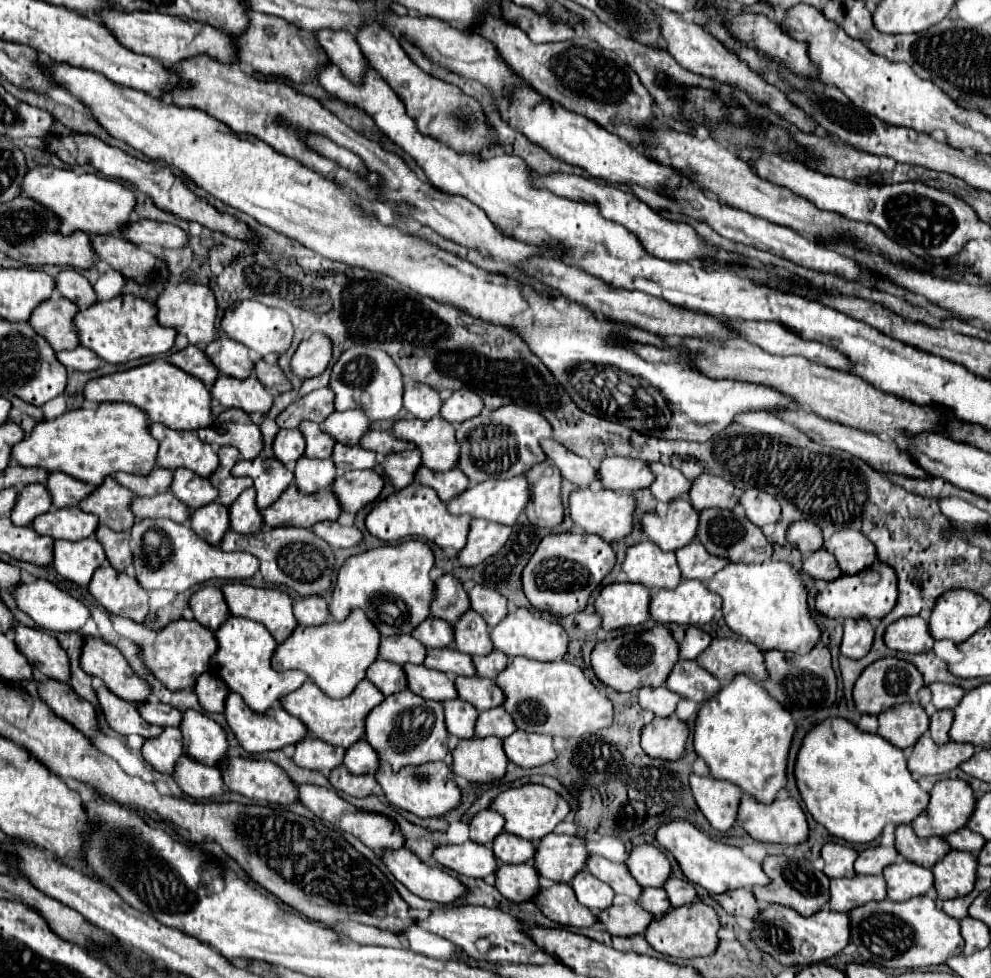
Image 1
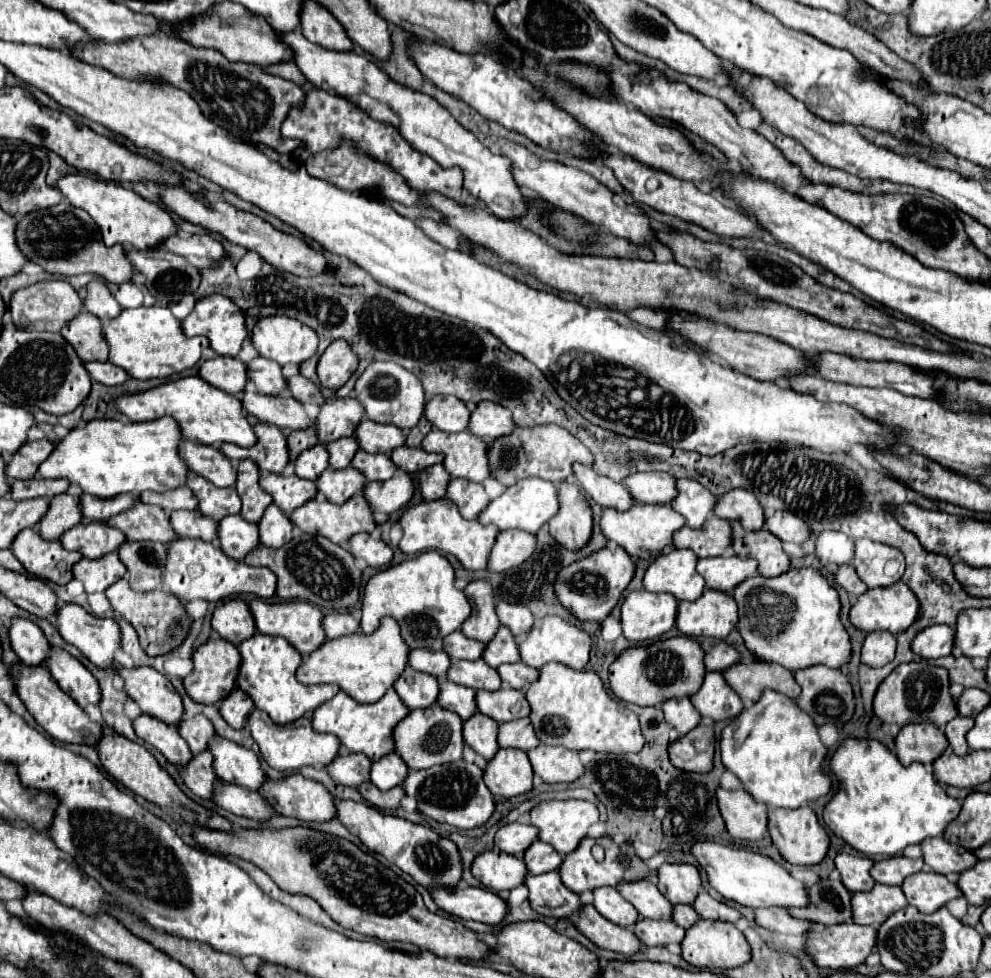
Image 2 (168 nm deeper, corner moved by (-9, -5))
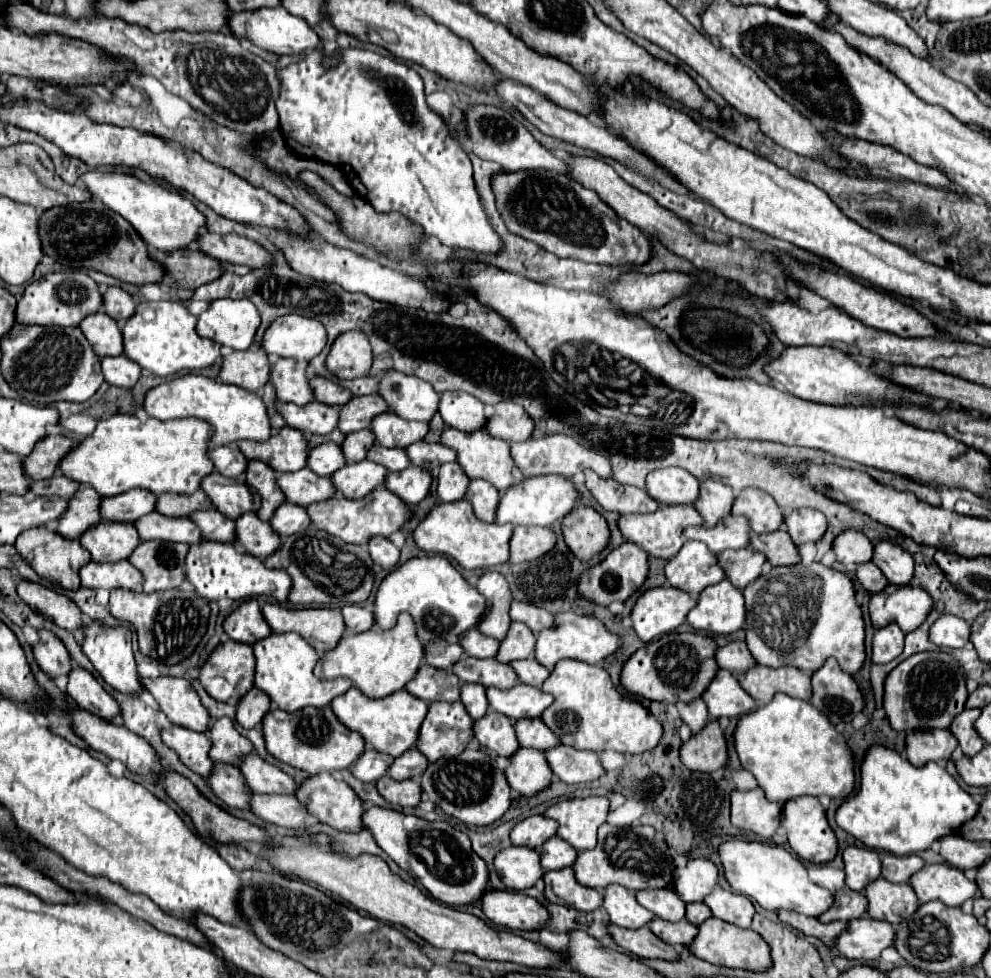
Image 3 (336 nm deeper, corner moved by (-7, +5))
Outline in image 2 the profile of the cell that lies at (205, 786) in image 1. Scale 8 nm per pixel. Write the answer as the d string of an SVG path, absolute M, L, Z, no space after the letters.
M216 776L214 780L214 790L212 790L212 802L236 816L246 816L254 818L258 822L266 820L268 816L274 814L274 808L256 792L238 786L238 784L228 784Z

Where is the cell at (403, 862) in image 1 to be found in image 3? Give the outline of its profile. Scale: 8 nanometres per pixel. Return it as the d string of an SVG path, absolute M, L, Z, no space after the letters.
M490 890L488 894L484 894L480 904L484 914L494 924L502 924L512 930L542 930L550 920L546 906L524 892Z

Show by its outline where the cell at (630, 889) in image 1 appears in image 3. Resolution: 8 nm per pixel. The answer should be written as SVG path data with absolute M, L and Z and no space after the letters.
M640 890L638 902L668 922L680 922L686 916L686 902L682 902L674 890Z

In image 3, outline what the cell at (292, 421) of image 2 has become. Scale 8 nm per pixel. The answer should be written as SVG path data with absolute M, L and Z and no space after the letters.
M278 402L278 410L282 412L288 426L320 436L330 434L338 426L338 418L340 418L340 410L336 406L328 406L322 402L312 402L310 406Z

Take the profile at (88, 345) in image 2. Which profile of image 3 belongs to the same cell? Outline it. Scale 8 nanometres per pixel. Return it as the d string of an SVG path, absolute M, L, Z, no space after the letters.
M104 312L90 314L90 318L84 318L80 322L80 330L86 334L88 342L92 344L94 352L100 358L120 356L124 352L122 332L120 332L116 320L112 320Z

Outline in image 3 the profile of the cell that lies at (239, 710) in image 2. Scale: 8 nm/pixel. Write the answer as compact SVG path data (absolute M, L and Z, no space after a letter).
M252 688L238 704L238 712L236 712L236 722L250 730L262 724L262 718L272 710L272 702L266 694L262 694L262 690Z

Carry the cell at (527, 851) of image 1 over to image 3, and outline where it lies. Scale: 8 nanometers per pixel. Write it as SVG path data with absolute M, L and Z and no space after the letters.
M558 836L550 838L550 842L546 842L542 848L538 848L538 852L542 852L542 868L546 872L568 868L576 862L576 856L578 856L578 850L572 848L568 842L564 842Z

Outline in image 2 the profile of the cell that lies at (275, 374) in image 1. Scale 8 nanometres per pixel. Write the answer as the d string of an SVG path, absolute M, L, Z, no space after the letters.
M292 376L288 378L288 390L290 394L300 400L300 402L312 402L312 404L324 404L324 398L320 394L320 390L310 382L306 380L304 376Z

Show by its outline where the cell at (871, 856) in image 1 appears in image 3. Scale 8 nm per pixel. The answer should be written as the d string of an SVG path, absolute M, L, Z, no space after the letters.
M886 854L882 858L882 876L888 882L908 882L912 878L912 874L916 874L918 870L924 868L924 860L920 856L894 856L894 854Z

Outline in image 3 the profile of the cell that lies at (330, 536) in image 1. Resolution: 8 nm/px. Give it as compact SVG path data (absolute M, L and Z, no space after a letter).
M372 538L368 544L370 556L384 570L394 570L400 560L400 550L388 538Z

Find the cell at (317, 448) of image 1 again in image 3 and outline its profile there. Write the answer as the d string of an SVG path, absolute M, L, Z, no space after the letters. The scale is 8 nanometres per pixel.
M360 430L358 434L346 436L346 440L344 440L344 444L342 444L342 450L344 450L344 454L346 454L348 464L366 460L366 452L368 452L368 448L374 444L374 440L376 440L376 438L374 438L372 430Z

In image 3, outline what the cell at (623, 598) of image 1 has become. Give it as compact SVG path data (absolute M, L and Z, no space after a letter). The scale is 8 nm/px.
M658 586L638 598L630 616L632 626L640 640L648 644L674 632L694 606L696 600L690 594L672 586Z

